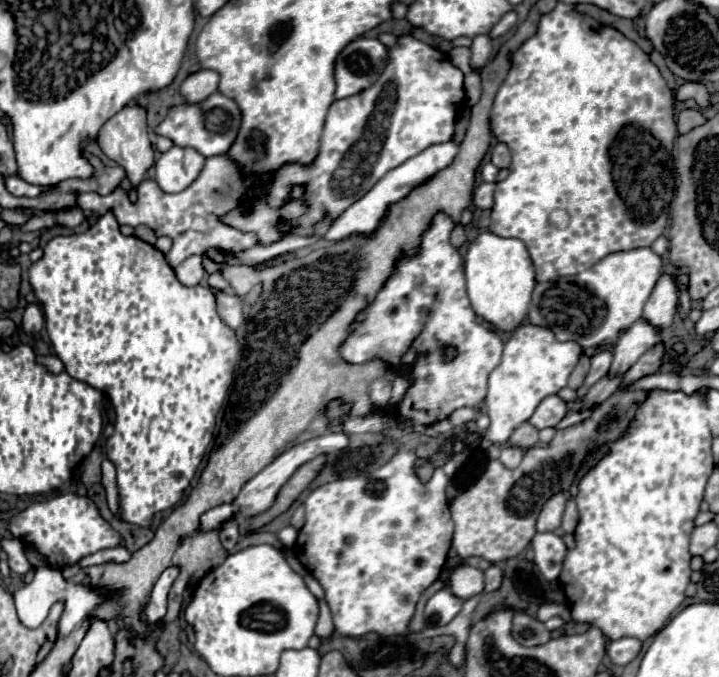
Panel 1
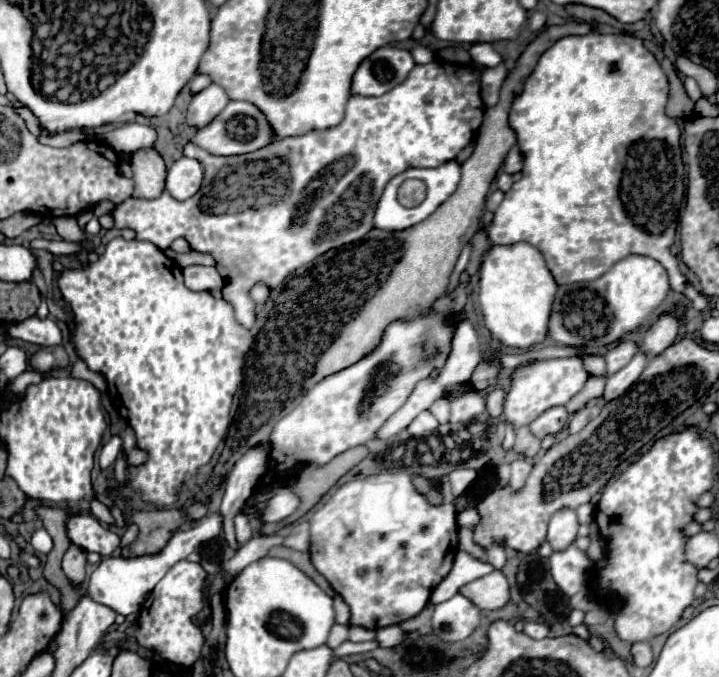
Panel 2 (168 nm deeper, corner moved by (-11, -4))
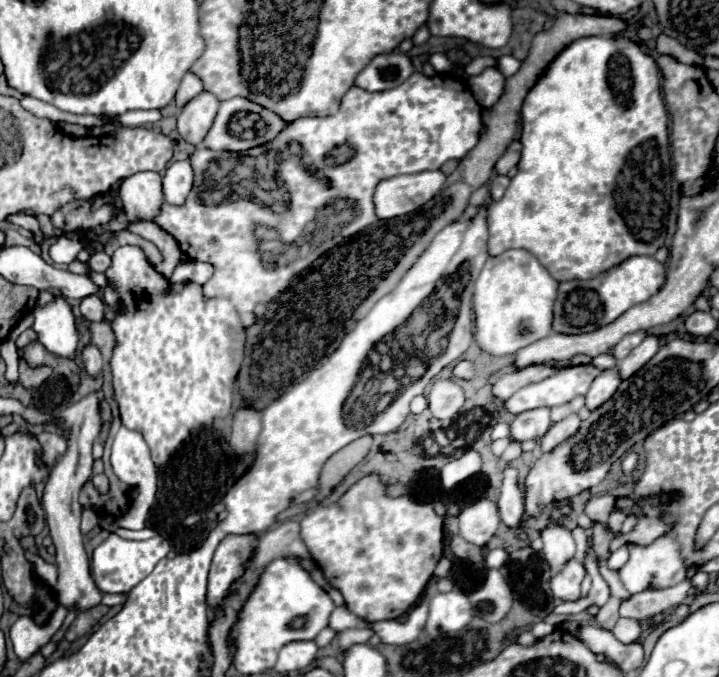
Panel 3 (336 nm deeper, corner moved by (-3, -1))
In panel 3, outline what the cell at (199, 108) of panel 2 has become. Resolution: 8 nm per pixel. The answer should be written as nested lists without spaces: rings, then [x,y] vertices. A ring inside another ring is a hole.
[[[202,92],[194,100],[190,100],[178,116],[180,136],[192,146],[198,146],[208,134],[208,128],[212,126],[218,106],[220,106],[220,100],[210,92]]]

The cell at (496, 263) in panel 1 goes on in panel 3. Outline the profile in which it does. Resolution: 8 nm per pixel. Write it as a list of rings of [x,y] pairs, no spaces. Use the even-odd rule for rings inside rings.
[[[506,250],[500,256],[488,258],[474,290],[476,342],[494,356],[514,354],[516,350],[548,336],[552,332],[552,304],[556,300],[558,282],[528,250]]]

